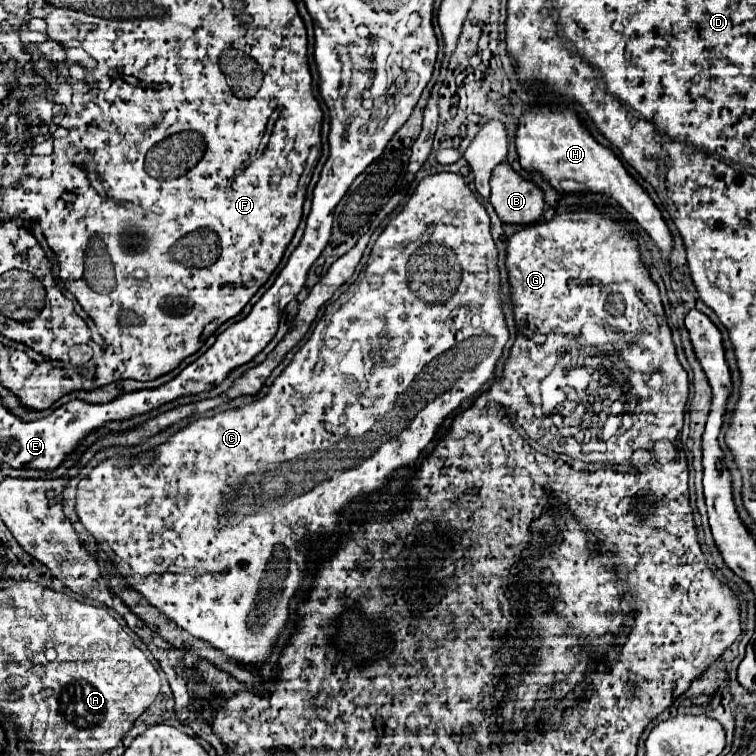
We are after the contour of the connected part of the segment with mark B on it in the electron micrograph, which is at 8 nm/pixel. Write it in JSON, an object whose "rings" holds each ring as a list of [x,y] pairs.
{"rings":[[[500,163],[490,179],[490,203],[504,223],[532,225],[544,213],[542,191],[522,179],[508,163]]]}

